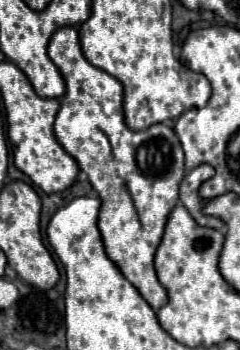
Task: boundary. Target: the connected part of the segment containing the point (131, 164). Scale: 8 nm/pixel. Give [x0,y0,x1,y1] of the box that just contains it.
[48,27,184,309]

